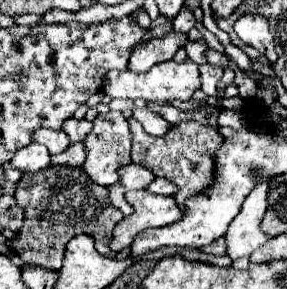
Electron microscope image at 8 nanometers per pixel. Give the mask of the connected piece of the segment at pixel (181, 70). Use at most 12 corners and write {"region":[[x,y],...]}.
{"region":[[188,59],[148,73],[106,73],[110,99],[190,101],[200,87]]}

